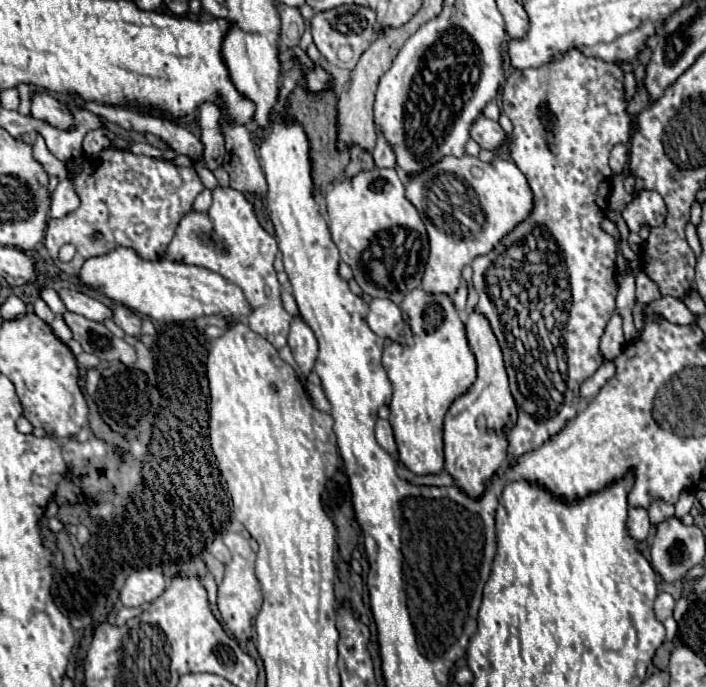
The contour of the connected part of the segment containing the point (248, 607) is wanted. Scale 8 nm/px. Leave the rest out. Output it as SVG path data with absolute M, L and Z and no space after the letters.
M227 533L223 537L225 545L231 551L231 561L227 563L225 569L225 577L219 583L219 591L217 591L217 607L219 613L225 621L225 625L229 627L229 631L233 633L233 637L237 641L249 641L253 639L253 621L261 609L263 603L263 593L261 593L261 585L255 577L255 551L249 547L249 541L243 539L239 533Z

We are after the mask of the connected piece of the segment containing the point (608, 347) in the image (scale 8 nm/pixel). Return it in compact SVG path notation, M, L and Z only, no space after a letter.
M613 315L605 327L605 333L601 337L599 343L599 353L603 361L613 361L625 347L625 339L623 339L623 331L621 331L621 315Z

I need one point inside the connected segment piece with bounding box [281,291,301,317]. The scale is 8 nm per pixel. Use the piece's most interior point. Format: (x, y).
(288, 300)

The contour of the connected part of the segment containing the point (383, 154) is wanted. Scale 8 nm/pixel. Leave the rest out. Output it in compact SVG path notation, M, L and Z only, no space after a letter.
M377 137L377 145L371 155L375 167L395 167L395 155L391 153L391 147L387 145L387 141L383 141L383 137Z

